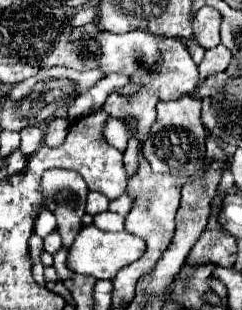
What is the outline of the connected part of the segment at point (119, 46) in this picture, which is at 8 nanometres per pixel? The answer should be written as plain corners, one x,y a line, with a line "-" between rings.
92,21
84,27
76,27
72,31
74,37
78,35
92,35
100,41
102,57
100,57
100,69
104,73
124,71
132,77
132,83
142,83
144,87
140,93
134,93
130,97
122,97
120,91
114,91
104,105
104,111
108,115
114,115
118,119
130,115
138,119
138,139
144,141
148,135
148,129
154,125
156,119
156,103
158,101
172,101
186,93
190,93
198,85
198,67
192,61
186,45
180,39
174,37
162,37
148,31
130,31
130,33
110,33
102,31
98,27
98,21

